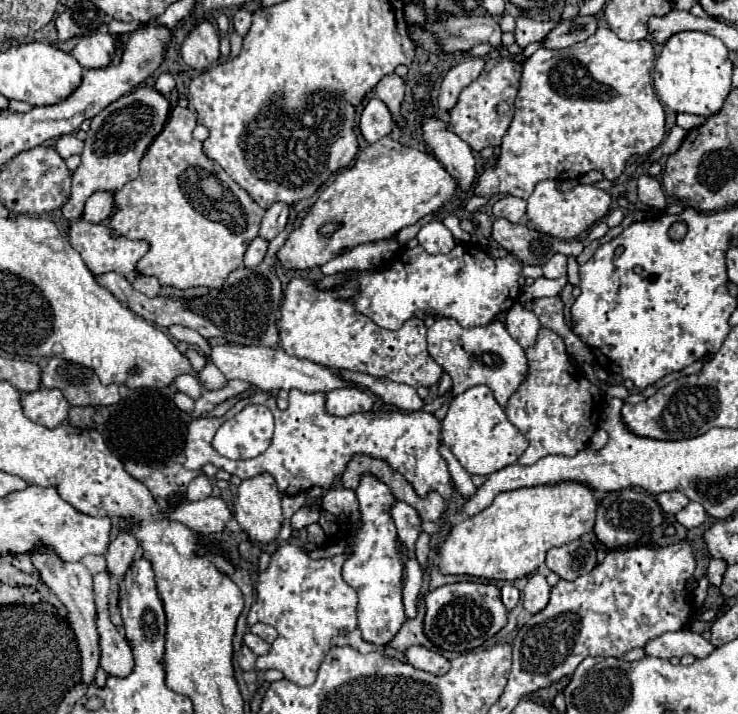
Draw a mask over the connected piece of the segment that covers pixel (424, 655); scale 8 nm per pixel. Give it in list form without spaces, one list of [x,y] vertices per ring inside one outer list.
[[[411,646],[405,650],[405,656],[411,666],[431,672],[431,674],[445,674],[451,666],[443,654],[439,654],[437,650],[431,650],[427,646]]]

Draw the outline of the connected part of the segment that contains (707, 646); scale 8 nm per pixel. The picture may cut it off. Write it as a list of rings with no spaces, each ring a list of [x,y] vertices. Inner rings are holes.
[[[679,630],[679,632],[665,632],[659,638],[647,642],[645,646],[649,656],[657,658],[681,658],[685,654],[693,654],[695,658],[707,658],[715,646],[705,640],[701,634],[691,630]]]

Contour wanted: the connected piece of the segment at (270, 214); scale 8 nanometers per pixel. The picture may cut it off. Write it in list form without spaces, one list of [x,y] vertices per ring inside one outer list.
[[[281,202],[273,204],[273,206],[267,210],[267,214],[265,214],[263,222],[261,222],[259,238],[271,242],[271,240],[273,240],[283,228],[285,228],[285,224],[287,224],[287,216],[289,216],[289,210],[291,210],[291,206],[287,206],[287,204],[281,204]]]

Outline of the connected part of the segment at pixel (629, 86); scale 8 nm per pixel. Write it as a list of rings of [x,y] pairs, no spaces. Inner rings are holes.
[[[599,26],[593,36],[569,48],[539,48],[523,64],[515,116],[503,136],[501,154],[497,162],[475,180],[473,194],[483,198],[511,194],[527,200],[541,180],[573,180],[589,170],[603,170],[607,180],[617,180],[629,156],[651,152],[665,136],[665,110],[651,80],[653,60],[655,50],[649,40],[625,42],[607,26]]]

